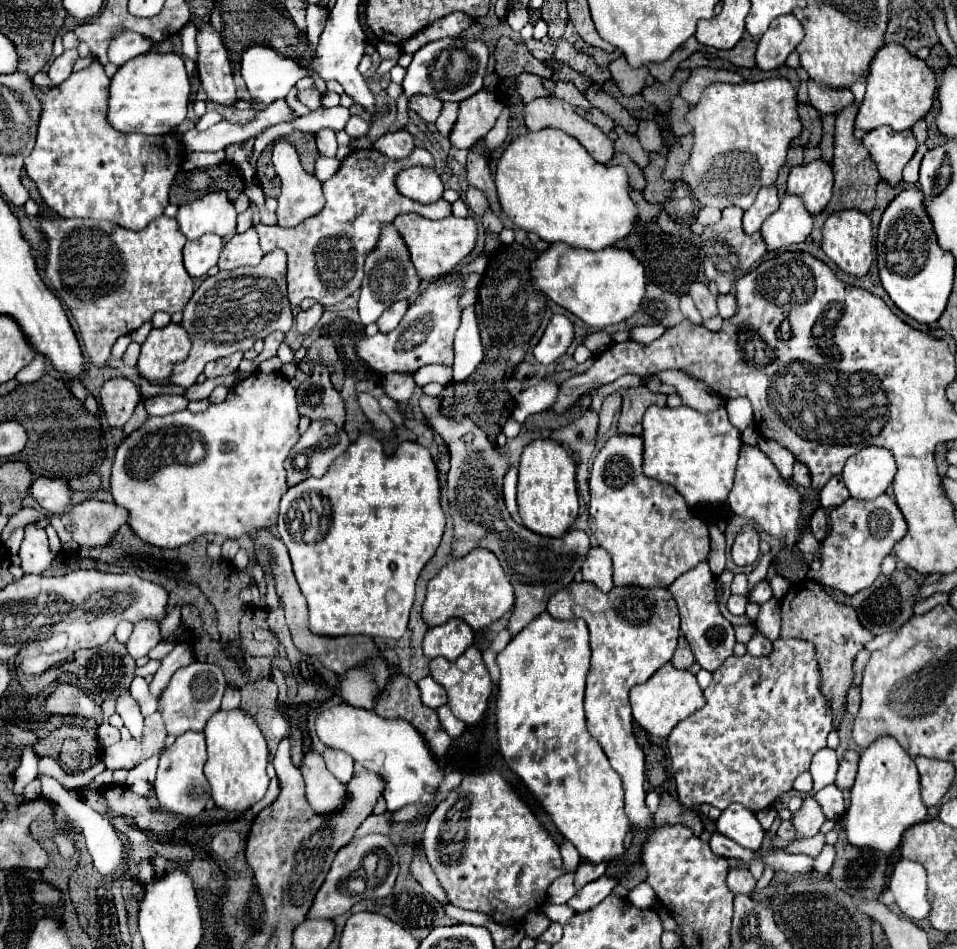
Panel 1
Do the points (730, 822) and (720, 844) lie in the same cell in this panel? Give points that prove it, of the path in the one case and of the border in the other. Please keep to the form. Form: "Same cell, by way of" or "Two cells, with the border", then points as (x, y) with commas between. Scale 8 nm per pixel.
Two cells, with the border (715, 831), (732, 839), (741, 847), (756, 852)

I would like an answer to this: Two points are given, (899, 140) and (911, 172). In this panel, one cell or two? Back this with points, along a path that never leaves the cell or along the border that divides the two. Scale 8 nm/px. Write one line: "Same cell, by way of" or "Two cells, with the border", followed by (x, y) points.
Two cells, with the border (902, 180), (903, 169), (905, 168), (905, 165), (907, 165), (907, 163), (911, 160), (911, 157), (913, 157), (913, 155), (915, 154), (918, 144)

